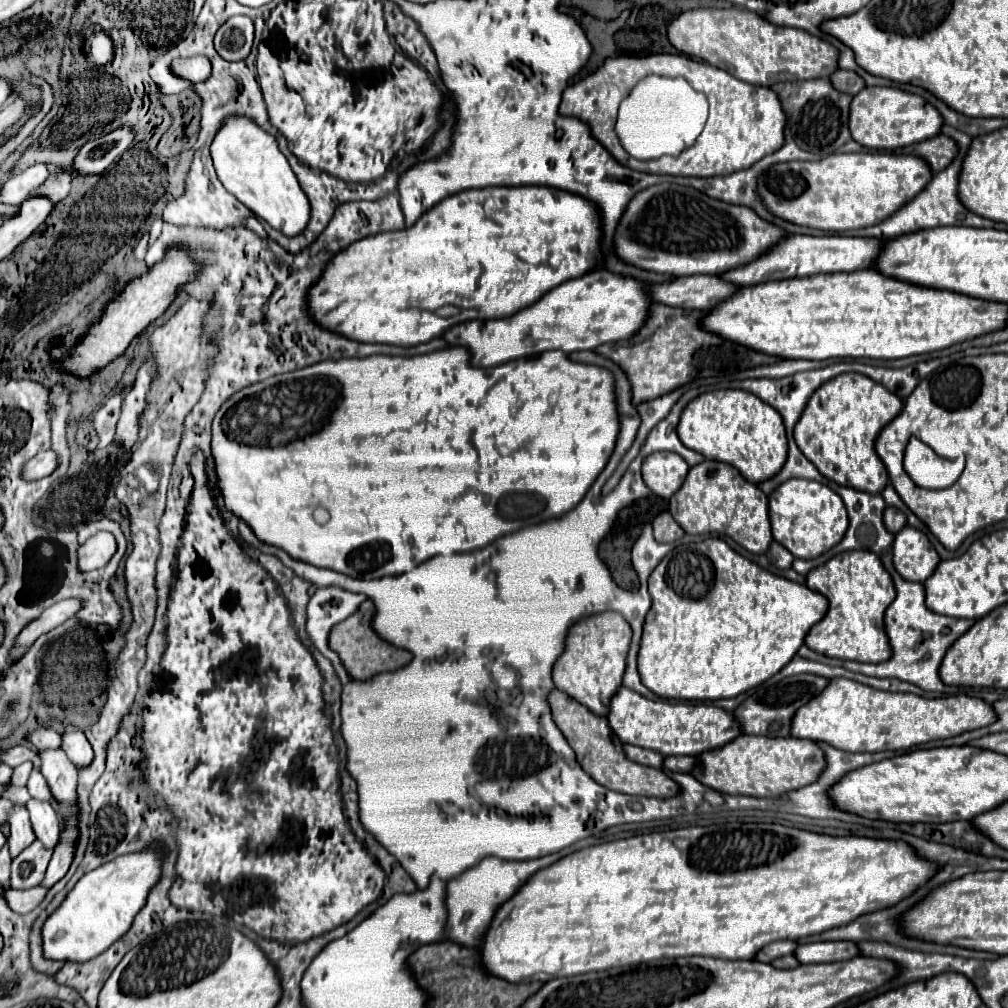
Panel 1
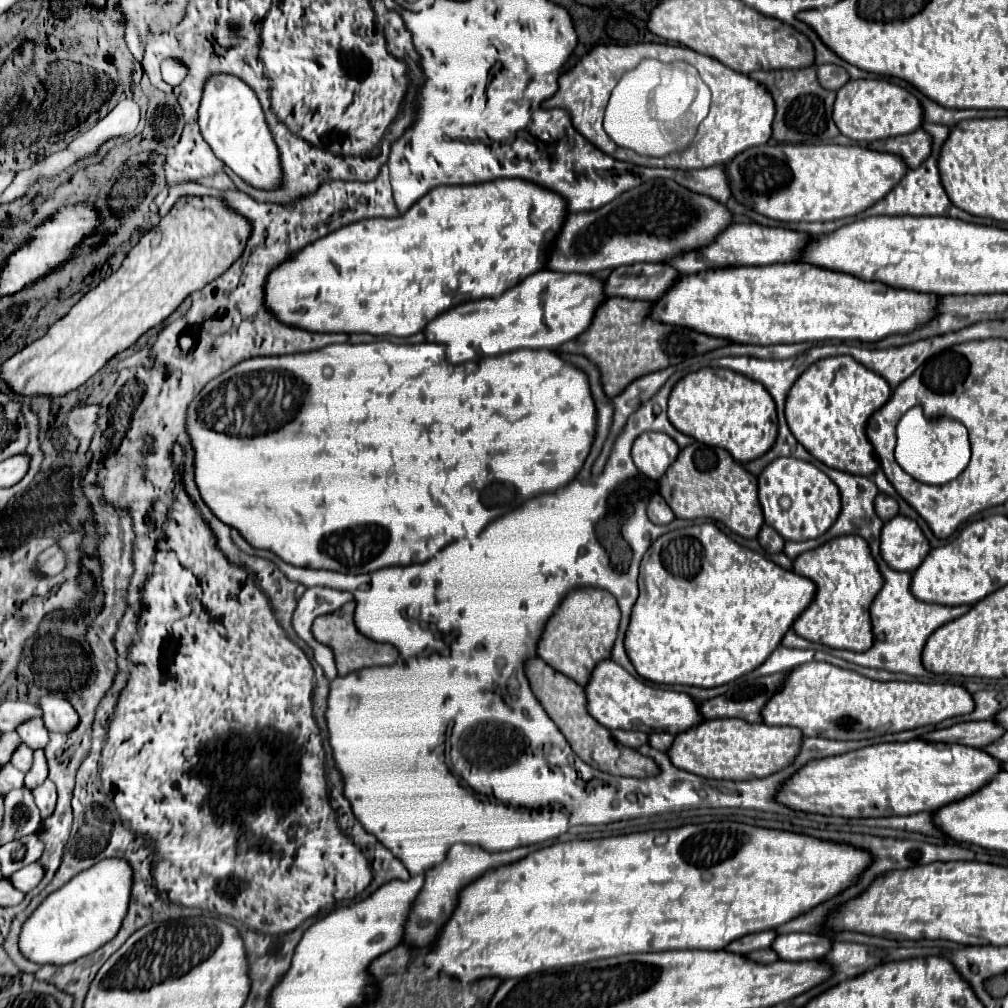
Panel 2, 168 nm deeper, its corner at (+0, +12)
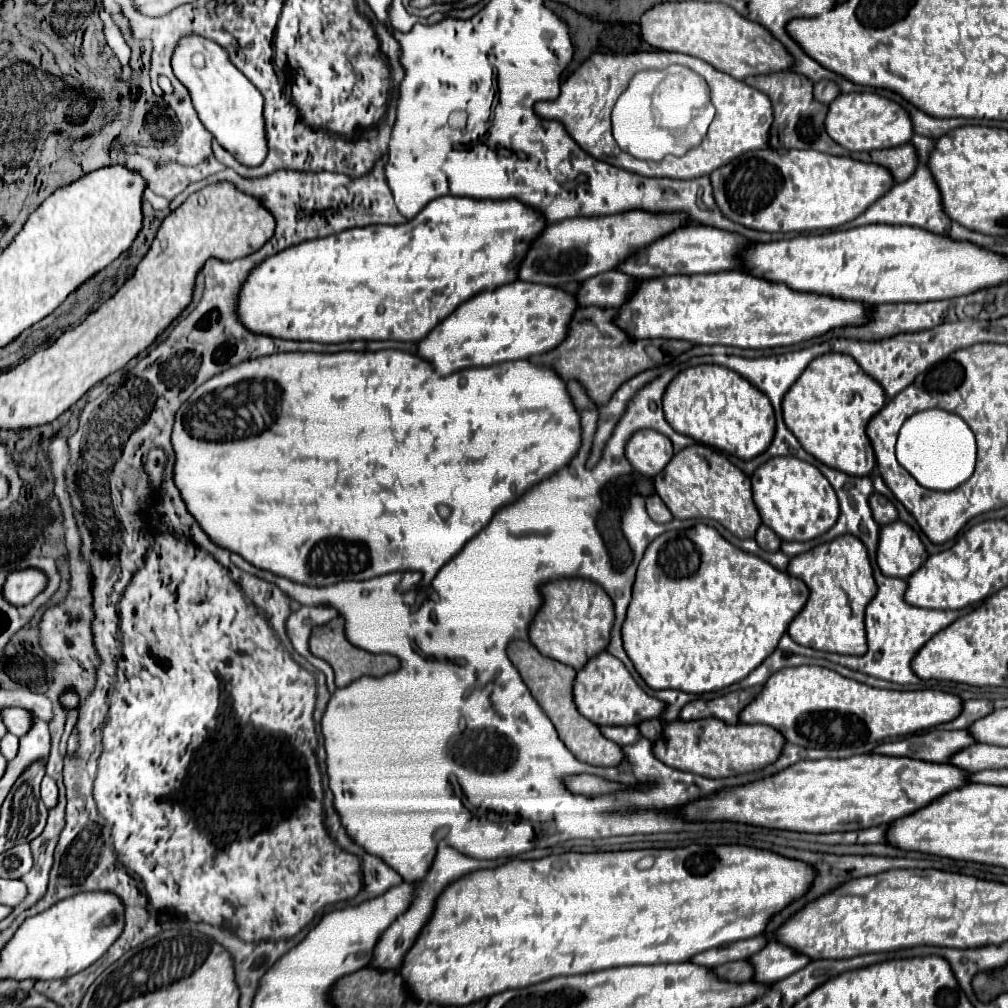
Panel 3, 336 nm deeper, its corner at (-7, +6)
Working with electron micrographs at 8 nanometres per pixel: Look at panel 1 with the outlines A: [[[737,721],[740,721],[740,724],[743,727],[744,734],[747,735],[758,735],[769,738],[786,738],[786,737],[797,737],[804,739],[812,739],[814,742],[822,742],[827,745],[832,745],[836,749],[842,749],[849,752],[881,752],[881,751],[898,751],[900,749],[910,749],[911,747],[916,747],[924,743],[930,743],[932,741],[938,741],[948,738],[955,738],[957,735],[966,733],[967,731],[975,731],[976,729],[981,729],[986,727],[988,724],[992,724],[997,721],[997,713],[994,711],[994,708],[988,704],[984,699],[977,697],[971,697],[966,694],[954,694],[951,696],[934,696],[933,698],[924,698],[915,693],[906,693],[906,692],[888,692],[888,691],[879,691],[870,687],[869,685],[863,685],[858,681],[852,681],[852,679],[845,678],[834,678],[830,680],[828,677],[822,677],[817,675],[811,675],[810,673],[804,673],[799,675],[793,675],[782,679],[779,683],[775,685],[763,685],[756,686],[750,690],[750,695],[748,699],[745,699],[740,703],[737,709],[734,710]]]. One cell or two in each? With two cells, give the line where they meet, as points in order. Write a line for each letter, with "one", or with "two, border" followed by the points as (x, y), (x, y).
A: two, border (831, 680), (817, 696), (814, 696), (792, 716), (791, 736)

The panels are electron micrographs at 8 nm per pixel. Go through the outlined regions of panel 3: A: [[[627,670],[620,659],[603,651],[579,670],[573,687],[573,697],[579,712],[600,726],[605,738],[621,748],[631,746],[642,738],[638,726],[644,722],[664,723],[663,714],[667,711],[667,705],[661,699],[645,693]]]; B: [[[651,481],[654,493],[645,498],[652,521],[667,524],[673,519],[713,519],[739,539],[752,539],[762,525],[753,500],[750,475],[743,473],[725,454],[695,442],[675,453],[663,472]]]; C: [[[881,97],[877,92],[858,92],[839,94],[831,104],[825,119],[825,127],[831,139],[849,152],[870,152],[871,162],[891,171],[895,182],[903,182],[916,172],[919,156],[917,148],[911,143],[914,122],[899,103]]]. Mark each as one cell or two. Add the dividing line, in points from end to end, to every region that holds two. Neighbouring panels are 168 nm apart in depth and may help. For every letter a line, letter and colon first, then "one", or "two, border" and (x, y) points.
A: two, border (637, 726), (603, 725), (600, 727)
B: two, border (654, 493), (658, 495), (674, 518)
C: two, border (910, 142), (889, 147), (869, 151)

